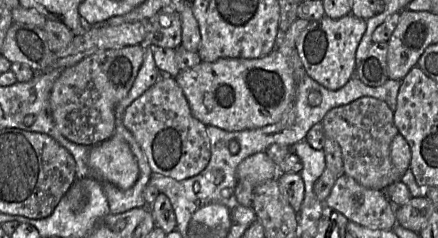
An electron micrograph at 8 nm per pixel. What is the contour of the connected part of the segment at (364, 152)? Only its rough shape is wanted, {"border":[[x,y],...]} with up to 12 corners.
{"border":[[361,97],[328,111],[325,136],[346,175],[382,191],[399,181],[398,129],[384,101]]}

